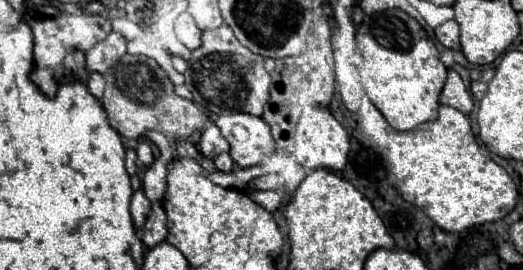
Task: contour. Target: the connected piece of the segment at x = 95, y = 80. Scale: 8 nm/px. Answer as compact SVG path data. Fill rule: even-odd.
M92 72L88 76L88 90L90 94L94 94L96 98L100 98L104 94L104 76L98 74L98 72Z

